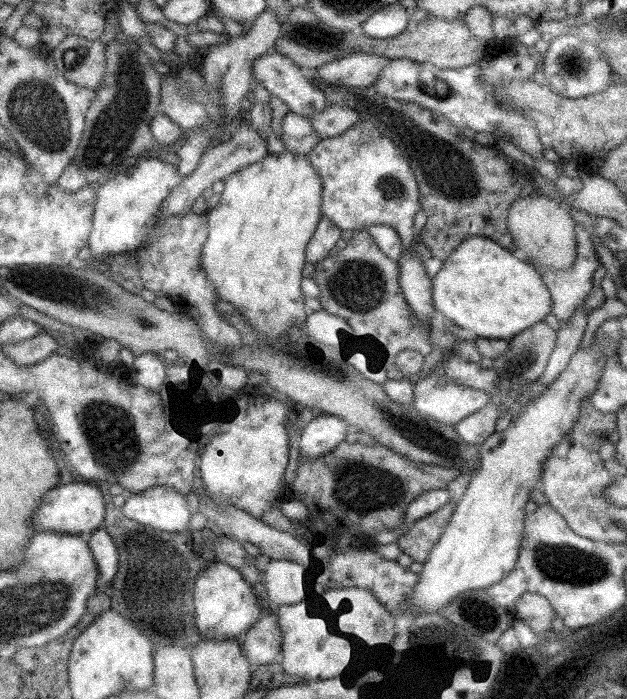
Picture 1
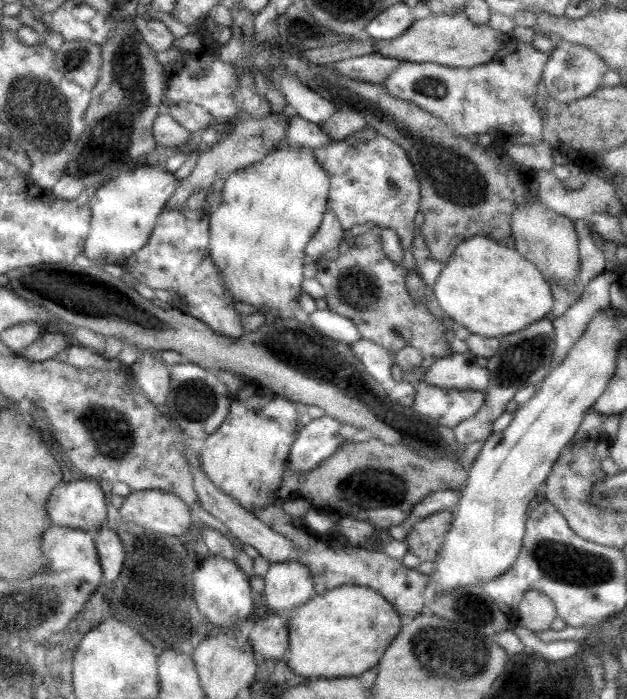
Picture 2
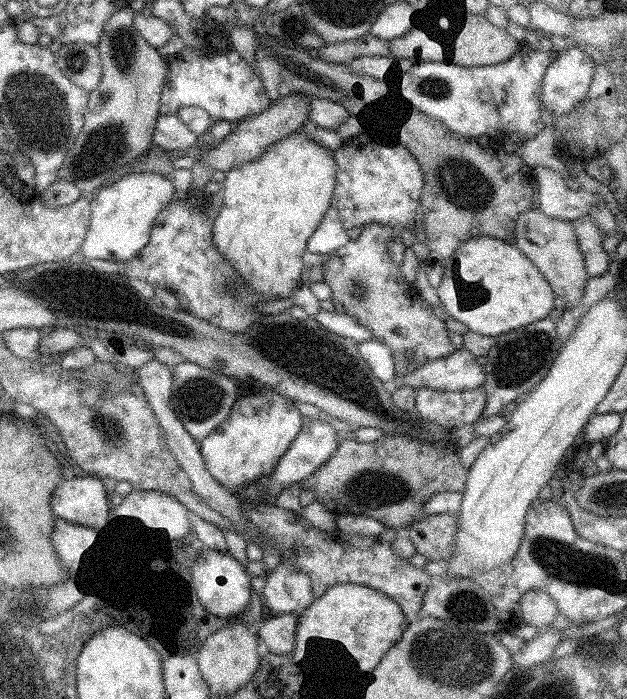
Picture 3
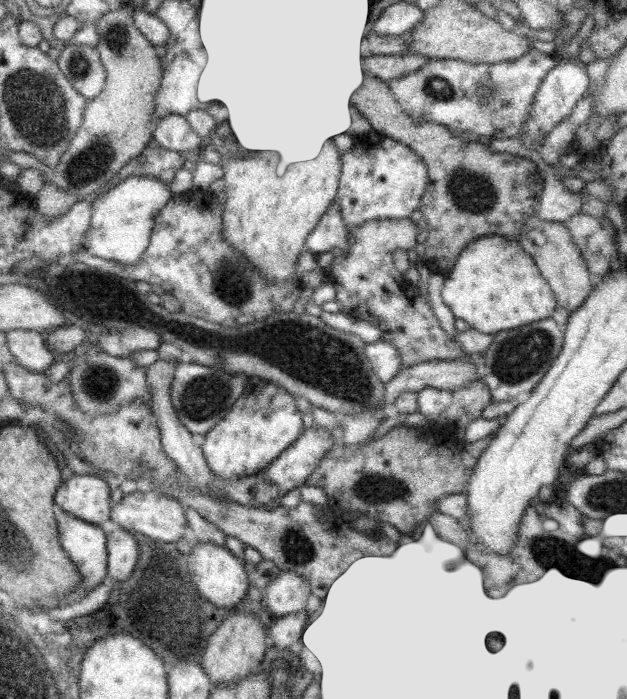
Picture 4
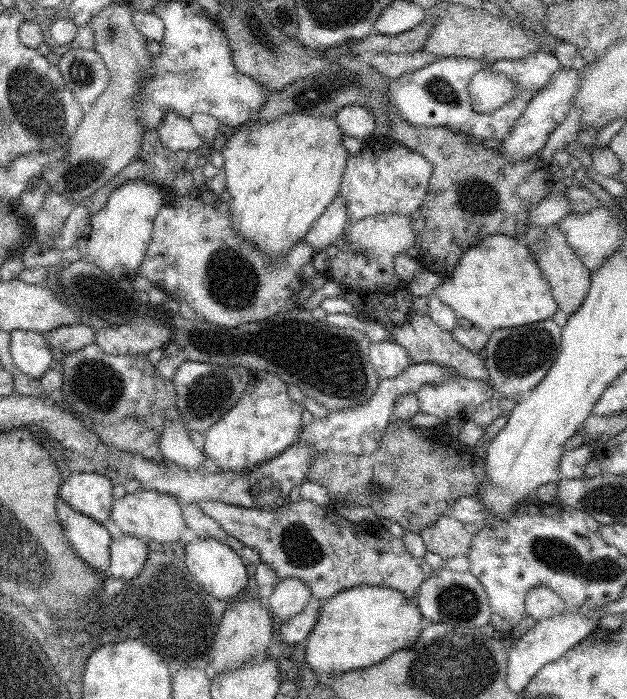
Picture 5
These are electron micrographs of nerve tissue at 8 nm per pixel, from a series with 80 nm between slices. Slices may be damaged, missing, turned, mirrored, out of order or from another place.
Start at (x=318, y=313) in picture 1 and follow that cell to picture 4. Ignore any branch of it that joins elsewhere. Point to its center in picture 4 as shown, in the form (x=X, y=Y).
(x=344, y=322)

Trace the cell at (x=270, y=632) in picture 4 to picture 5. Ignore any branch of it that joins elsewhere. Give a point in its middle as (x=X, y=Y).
(x=295, y=631)

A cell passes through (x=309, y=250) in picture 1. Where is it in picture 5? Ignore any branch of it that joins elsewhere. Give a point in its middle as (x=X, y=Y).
(x=329, y=229)

